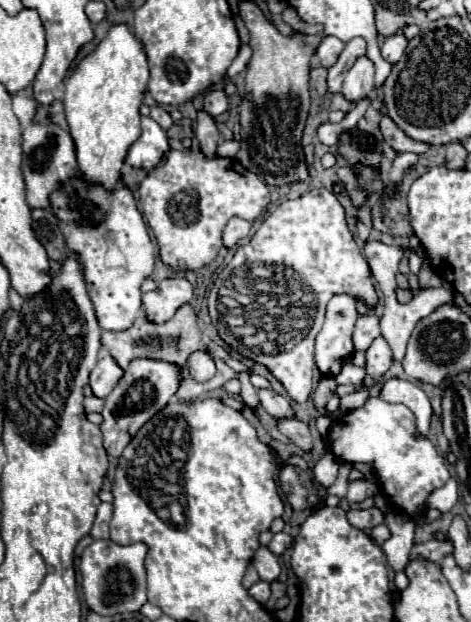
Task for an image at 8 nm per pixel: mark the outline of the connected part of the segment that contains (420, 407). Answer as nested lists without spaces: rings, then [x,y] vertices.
[[[389,378],[381,386],[379,396],[385,402],[401,402],[401,404],[409,406],[417,420],[417,432],[421,436],[427,434],[429,422],[431,422],[431,404],[429,404],[429,398],[425,396],[425,392],[415,382],[401,380],[401,378]]]

